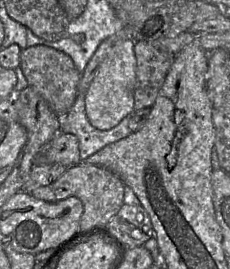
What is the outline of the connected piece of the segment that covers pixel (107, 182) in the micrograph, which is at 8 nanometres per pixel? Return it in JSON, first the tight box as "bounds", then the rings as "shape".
{"bounds":[31,161,125,232],"shape":[[[81,161],[67,170],[54,182],[35,188],[31,194],[34,198],[46,202],[58,202],[70,196],[79,198],[83,203],[83,214],[80,219],[79,232],[88,232],[95,228],[105,227],[119,212],[124,204],[125,184],[121,178],[108,168]]]}

